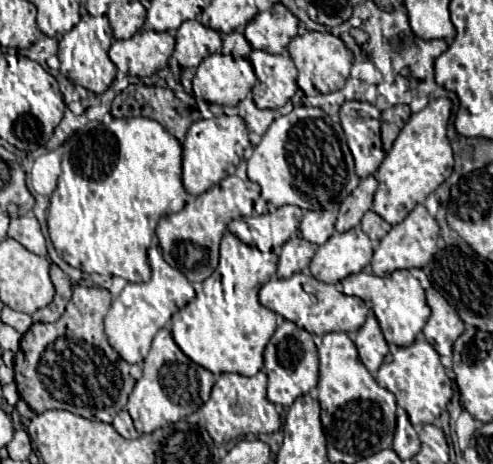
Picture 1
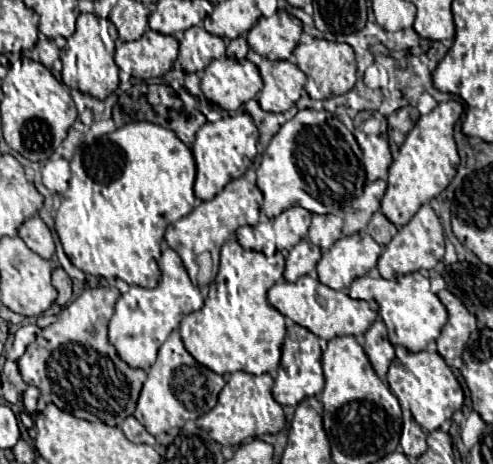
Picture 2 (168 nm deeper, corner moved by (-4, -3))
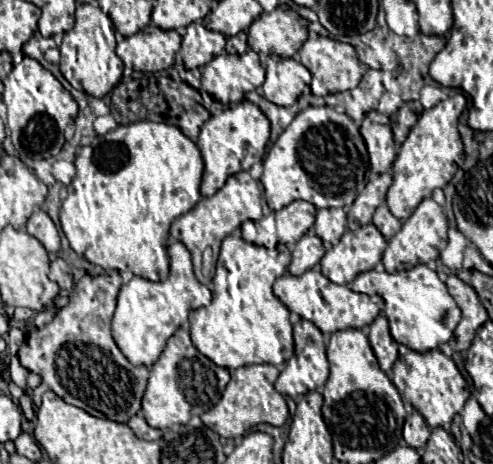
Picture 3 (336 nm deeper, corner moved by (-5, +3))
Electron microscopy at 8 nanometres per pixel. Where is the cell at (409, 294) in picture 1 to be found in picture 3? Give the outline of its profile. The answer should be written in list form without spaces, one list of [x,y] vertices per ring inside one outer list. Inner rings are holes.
[[[418,264],[408,272],[396,274],[388,274],[383,269],[366,271],[356,277],[350,288],[367,295],[380,294],[386,302],[384,316],[388,318],[392,338],[416,352],[436,350],[440,344],[446,344],[462,318],[462,312],[446,284],[438,278],[436,270],[430,270],[426,264]]]

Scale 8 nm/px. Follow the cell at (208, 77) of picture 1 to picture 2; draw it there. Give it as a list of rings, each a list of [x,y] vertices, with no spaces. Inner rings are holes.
[[[248,59],[213,60],[201,78],[201,90],[207,100],[223,110],[237,110],[247,100],[254,99],[263,88],[258,68]]]

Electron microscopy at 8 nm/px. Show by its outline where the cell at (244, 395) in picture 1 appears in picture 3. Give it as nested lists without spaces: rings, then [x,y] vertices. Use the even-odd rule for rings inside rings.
[[[252,364],[232,370],[232,380],[228,382],[228,388],[224,390],[220,402],[200,416],[204,426],[212,428],[222,438],[244,436],[252,426],[262,422],[268,422],[272,426],[282,426],[288,420],[288,406],[282,394],[276,392],[274,388],[278,374],[280,370],[272,364]]]

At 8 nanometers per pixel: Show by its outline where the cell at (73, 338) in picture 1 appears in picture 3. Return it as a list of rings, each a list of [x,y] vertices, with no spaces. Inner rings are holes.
[[[84,276],[74,286],[70,294],[72,298],[70,304],[60,308],[50,324],[26,334],[26,340],[18,350],[18,358],[24,368],[42,376],[42,382],[34,388],[34,394],[32,394],[32,400],[36,406],[40,406],[40,396],[46,390],[52,390],[64,402],[78,406],[92,416],[108,418],[114,422],[128,422],[132,416],[140,412],[140,400],[146,390],[148,370],[146,366],[132,366],[126,360],[126,356],[118,350],[116,342],[112,340],[112,332],[110,332],[110,322],[112,322],[112,314],[116,308],[116,296],[119,290],[116,282],[110,282],[104,276]]]

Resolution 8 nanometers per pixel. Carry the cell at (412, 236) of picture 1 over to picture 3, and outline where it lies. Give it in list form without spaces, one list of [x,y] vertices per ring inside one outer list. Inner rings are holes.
[[[432,198],[422,200],[418,204],[418,208],[414,210],[414,214],[402,224],[402,230],[388,240],[388,248],[382,256],[386,270],[398,272],[398,264],[412,268],[416,264],[426,264],[430,260],[436,260],[446,246],[446,232],[448,232],[448,220],[446,220],[442,208]]]

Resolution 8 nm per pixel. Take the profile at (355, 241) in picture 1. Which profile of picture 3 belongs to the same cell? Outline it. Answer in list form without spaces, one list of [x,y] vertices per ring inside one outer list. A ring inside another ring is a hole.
[[[374,224],[348,230],[336,246],[332,246],[322,258],[322,274],[334,284],[348,284],[360,272],[372,270],[386,248],[386,240]]]

